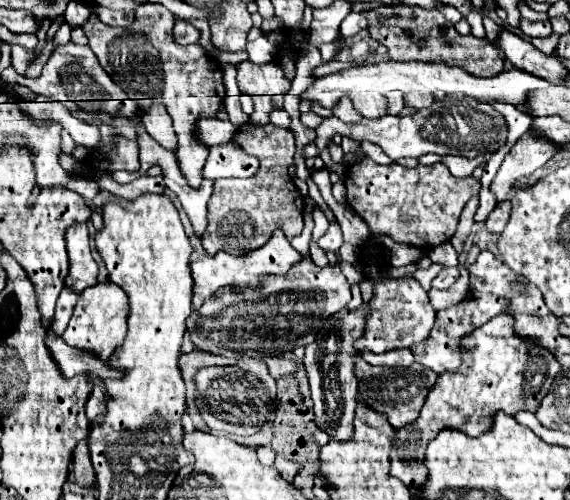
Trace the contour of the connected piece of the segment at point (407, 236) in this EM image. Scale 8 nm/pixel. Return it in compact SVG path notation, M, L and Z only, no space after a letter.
M368 157L362 161L354 161L350 165L344 183L348 189L348 199L346 199L348 205L368 223L368 227L374 233L388 233L394 241L408 243L418 249L432 249L440 243L446 243L456 231L456 225L458 225L464 205L468 203L468 199L472 195L478 195L478 191L480 191L478 179L474 179L472 175L464 177L464 179L452 177L448 167L442 163L434 163L434 165L426 165L426 167L418 165L418 167L410 169L410 167L402 167L398 163L378 165Z

